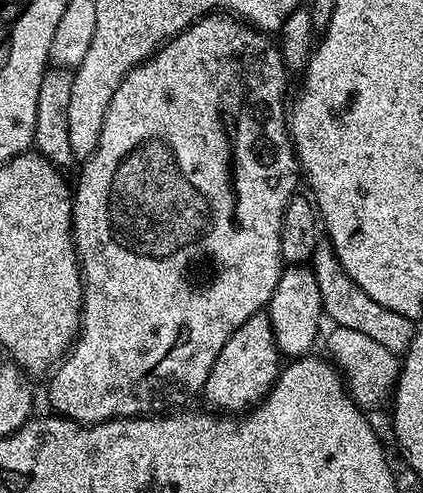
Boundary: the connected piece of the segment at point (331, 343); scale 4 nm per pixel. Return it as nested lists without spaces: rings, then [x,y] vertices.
[[[333,326],[331,330],[326,339],[327,354],[342,372],[347,390],[358,407],[363,412],[372,413],[385,400],[389,400],[397,386],[398,374],[401,372],[399,356],[354,329]]]

